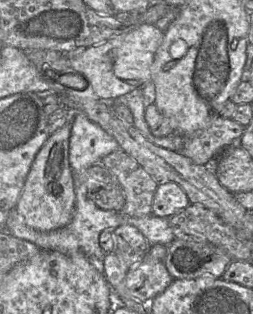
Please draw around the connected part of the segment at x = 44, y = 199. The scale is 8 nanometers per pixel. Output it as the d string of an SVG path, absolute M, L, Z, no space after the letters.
M72 120L49 136L46 143L37 153L18 203L16 212L25 224L34 230L49 232L67 226L75 210L74 176L69 163L69 141Z

